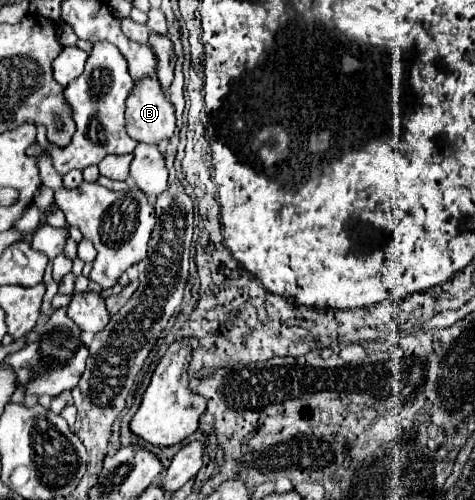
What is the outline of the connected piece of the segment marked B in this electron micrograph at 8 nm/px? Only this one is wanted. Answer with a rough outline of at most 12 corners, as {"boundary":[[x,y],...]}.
{"boundary":[[157,76],[137,80],[127,132],[147,144],[175,132],[175,106]]}

